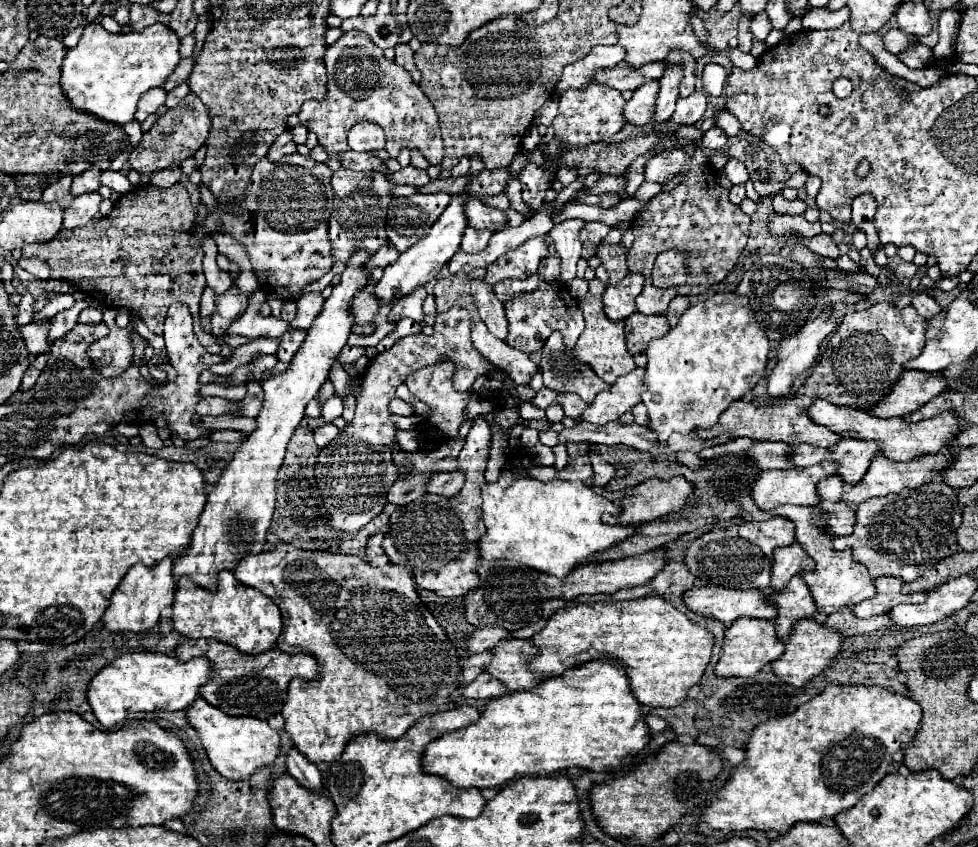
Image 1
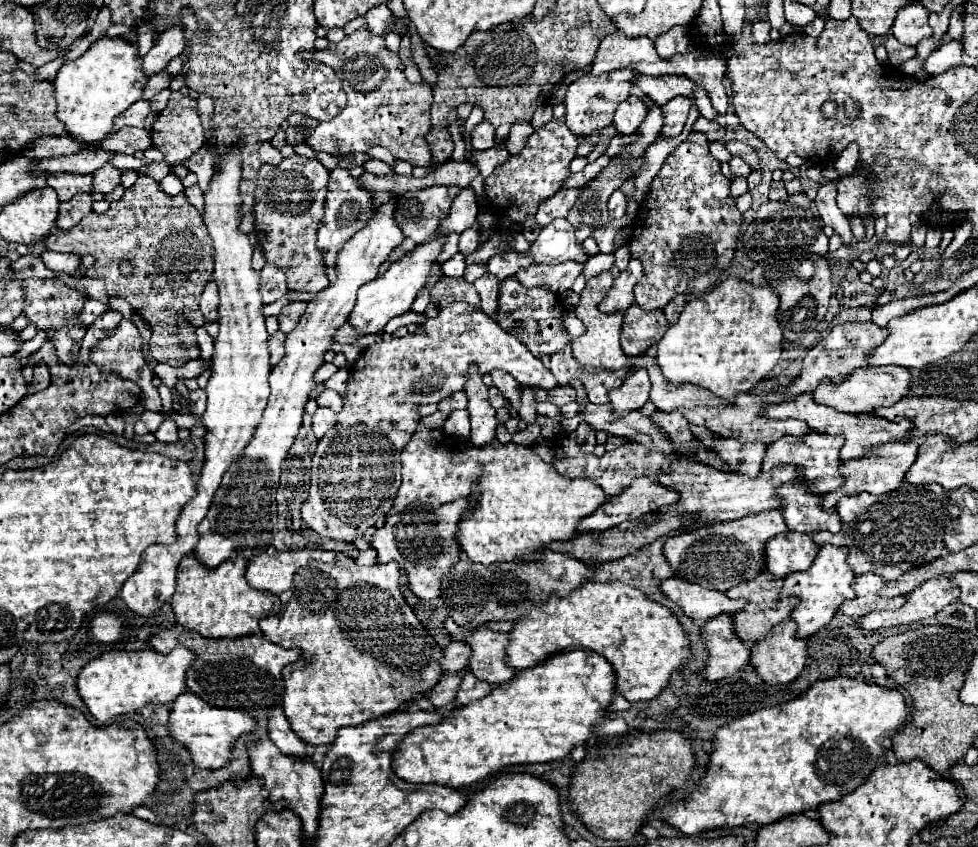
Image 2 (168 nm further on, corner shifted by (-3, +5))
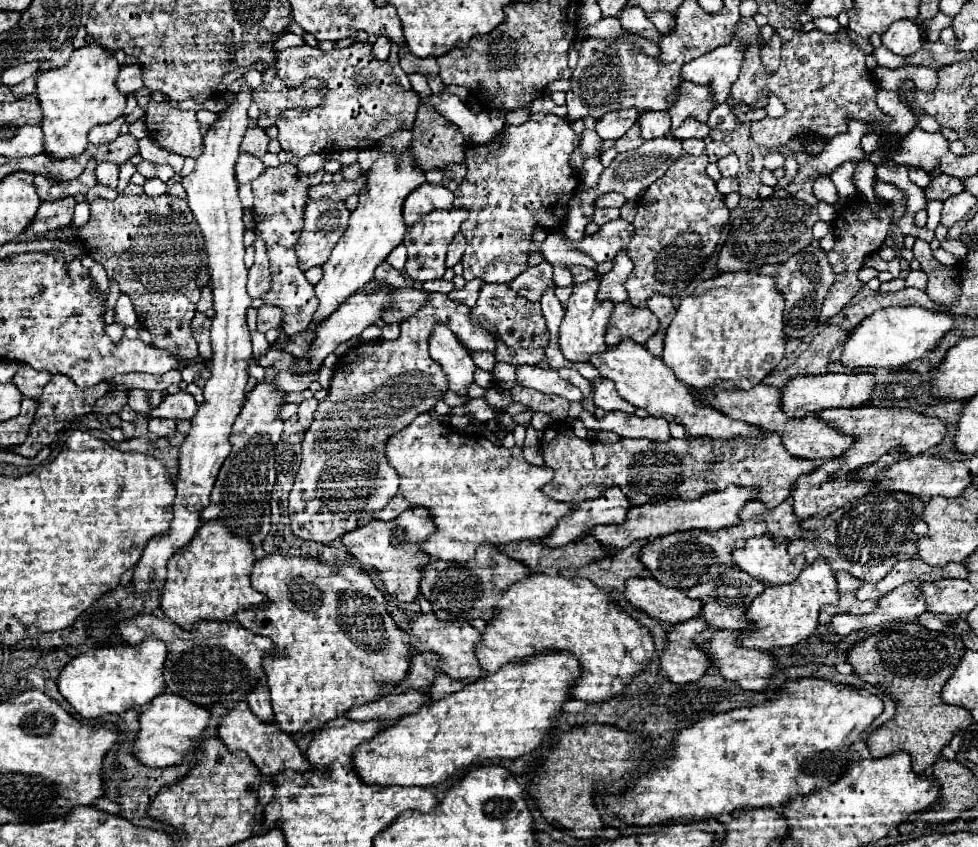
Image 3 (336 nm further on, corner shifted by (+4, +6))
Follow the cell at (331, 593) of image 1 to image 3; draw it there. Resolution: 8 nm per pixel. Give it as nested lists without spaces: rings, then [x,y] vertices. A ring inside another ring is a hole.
[[[266,555],[254,563],[250,579],[252,587],[268,597],[267,609],[256,611],[257,616],[251,609],[240,610],[236,618],[245,629],[272,639],[278,649],[276,655],[262,659],[262,667],[268,677],[274,719],[282,731],[294,737],[318,733],[330,719],[344,715],[350,707],[398,691],[398,683],[410,667],[410,645],[404,641],[404,631],[386,613],[386,597],[368,573],[350,565],[328,567],[316,559]]]

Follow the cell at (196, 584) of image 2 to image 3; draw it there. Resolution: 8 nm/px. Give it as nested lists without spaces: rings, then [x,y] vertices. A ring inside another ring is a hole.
[[[220,521],[202,523],[190,547],[182,547],[168,561],[168,575],[160,597],[162,611],[176,625],[188,629],[198,619],[228,621],[240,609],[258,607],[266,597],[250,585],[254,561],[256,557],[250,541],[232,535]]]

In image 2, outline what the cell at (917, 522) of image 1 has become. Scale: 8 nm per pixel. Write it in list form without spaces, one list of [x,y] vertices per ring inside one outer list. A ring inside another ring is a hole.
[[[903,484],[889,494],[859,494],[843,498],[837,504],[843,528],[837,534],[817,532],[815,544],[839,544],[849,548],[849,566],[859,574],[879,574],[885,580],[897,580],[911,568],[923,566],[939,558],[945,550],[943,530],[951,516],[947,510],[949,492],[939,484]]]

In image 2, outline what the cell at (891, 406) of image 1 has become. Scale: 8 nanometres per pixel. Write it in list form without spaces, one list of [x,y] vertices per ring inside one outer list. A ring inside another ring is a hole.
[[[901,366],[859,368],[845,382],[841,382],[839,386],[825,380],[813,392],[813,398],[815,398],[815,402],[831,406],[839,412],[867,414],[867,412],[873,412],[875,408],[881,408],[881,406],[893,406],[895,402],[899,402],[903,396],[909,394],[909,386],[911,386],[911,372],[907,368],[901,368]]]

